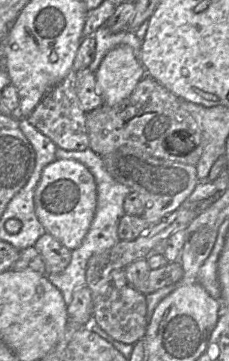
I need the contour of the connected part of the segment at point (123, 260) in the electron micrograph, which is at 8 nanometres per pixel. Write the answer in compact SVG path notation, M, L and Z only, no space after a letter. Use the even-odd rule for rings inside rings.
M179 207L172 213L161 218L156 223L151 224L150 227L136 239L131 241L120 240L112 248L101 253L93 254L87 262L85 285L91 290L92 294L92 316L94 299L104 294L111 285L110 274L114 269L124 269L127 265L138 259L147 258L151 255L153 247L158 242L161 240L166 240L174 231L178 229L185 229L197 216L198 215L196 215L196 213L191 209Z

